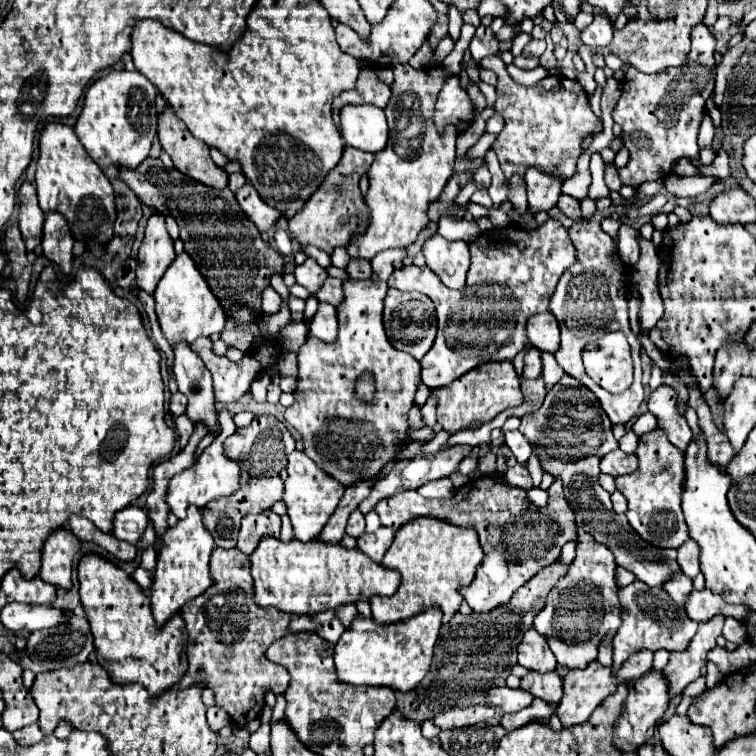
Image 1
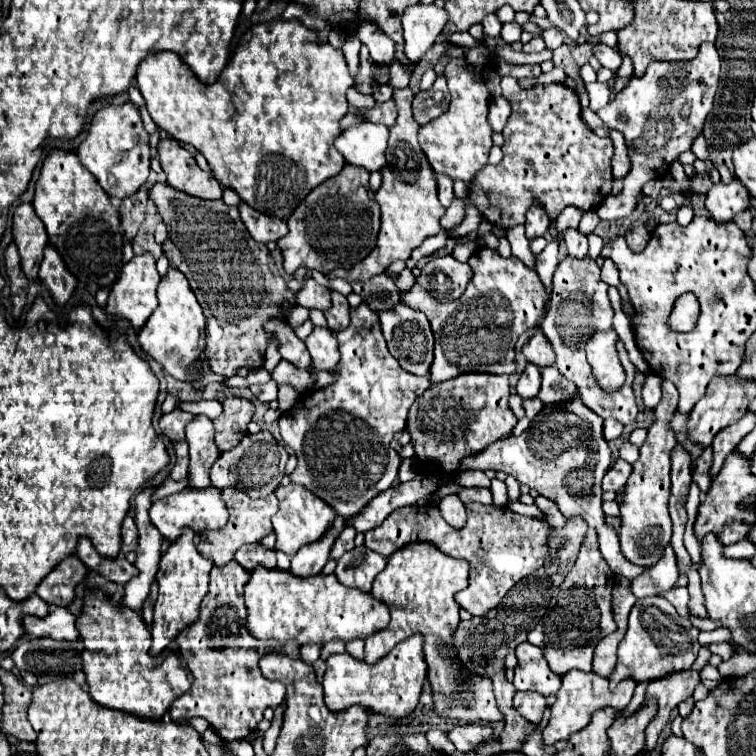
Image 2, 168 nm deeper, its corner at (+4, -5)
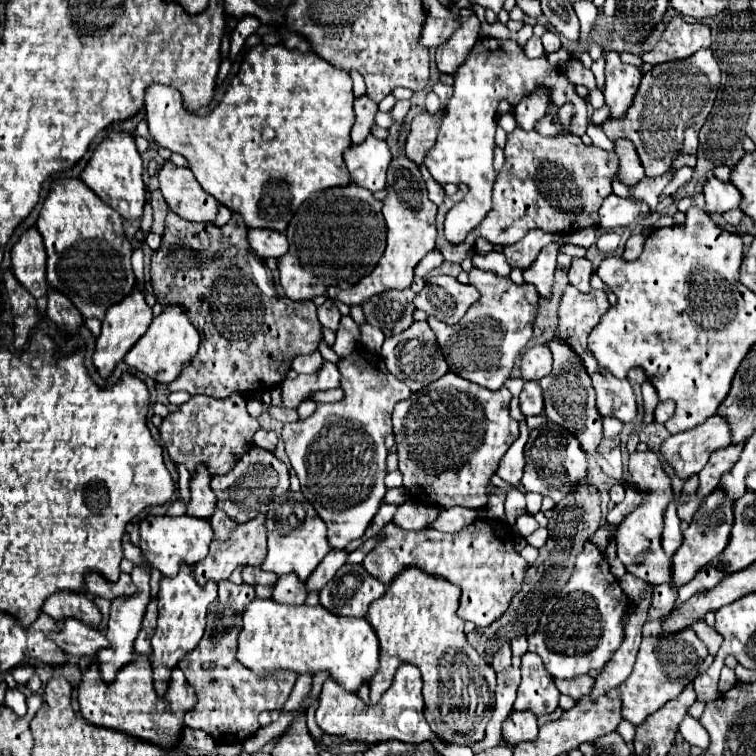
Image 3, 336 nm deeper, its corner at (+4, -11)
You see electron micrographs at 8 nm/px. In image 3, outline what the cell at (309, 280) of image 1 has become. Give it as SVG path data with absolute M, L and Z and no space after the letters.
M325 301L319 309L317 309L317 315L319 315L319 321L323 327L331 329L331 331L337 331L339 327L339 321L341 321L341 313L339 309L335 307L333 301Z

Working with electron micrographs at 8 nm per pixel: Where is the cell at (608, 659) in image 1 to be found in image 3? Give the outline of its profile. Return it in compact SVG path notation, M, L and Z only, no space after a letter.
M581 675L581 677L575 677L575 679L555 679L555 683L559 685L557 689L565 695L569 695L575 703L581 701L581 695L589 695L591 691L591 683L593 679L589 675Z

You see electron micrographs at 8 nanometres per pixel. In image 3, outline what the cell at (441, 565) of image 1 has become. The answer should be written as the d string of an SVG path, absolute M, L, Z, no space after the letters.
M405 569L391 587L387 587L387 595L377 599L367 611L367 623L373 627L379 639L379 671L375 679L371 679L371 703L379 703L381 695L391 687L395 671L401 663L415 665L423 677L423 699L425 699L425 719L431 731L437 735L441 743L451 745L473 745L483 739L485 725L491 719L495 705L495 671L493 667L467 643L463 627L465 621L457 619L459 605L459 587L447 583L445 579L437 579L427 575L421 569Z

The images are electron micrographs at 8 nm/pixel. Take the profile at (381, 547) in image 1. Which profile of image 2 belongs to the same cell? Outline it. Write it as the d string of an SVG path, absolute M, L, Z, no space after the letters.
M361 545L343 553L343 557L337 561L335 575L339 577L339 581L343 581L343 585L369 591L375 575L381 573L385 565L387 565L387 557Z

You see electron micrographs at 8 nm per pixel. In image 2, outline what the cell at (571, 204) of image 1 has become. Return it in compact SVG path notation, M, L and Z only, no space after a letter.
M565 229L563 239L565 239L569 255L585 257L585 253L587 253L587 237L579 229Z

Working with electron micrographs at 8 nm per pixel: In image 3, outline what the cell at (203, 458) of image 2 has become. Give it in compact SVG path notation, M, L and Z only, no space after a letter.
M199 467L197 475L191 479L191 501L187 505L187 515L199 519L211 519L215 513L217 497L209 487L211 477L207 475L207 467Z

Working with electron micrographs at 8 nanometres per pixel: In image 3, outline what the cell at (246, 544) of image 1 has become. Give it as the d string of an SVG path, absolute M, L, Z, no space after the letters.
M245 567L243 569L243 583L247 585L273 585L277 581L277 575L271 575L269 571L263 571L259 567Z

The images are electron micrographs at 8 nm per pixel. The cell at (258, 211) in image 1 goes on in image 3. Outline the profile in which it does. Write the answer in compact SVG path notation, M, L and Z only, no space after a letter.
M249 229L249 243L251 243L251 249L263 257L263 259L269 259L269 257L281 257L287 253L289 245L287 245L287 237L283 233L277 233L277 231L253 231Z

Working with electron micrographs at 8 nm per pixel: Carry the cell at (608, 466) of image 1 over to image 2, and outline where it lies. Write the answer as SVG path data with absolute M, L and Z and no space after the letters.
M617 459L615 463L613 463L613 467L605 473L605 477L603 477L603 491L619 491L623 485L625 485L625 481L627 481L627 477L631 475L631 465L627 463L627 461L623 461L623 459Z

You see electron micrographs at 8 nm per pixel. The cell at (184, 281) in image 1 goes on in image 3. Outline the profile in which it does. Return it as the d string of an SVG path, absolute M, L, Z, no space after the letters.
M163 307L161 315L153 319L147 333L125 355L125 363L129 367L145 373L147 377L155 379L155 383L165 383L167 385L167 383L175 381L177 375L187 365L187 361L191 361L197 355L199 343L201 343L201 335L191 325L191 321L187 319L187 313L181 307Z

